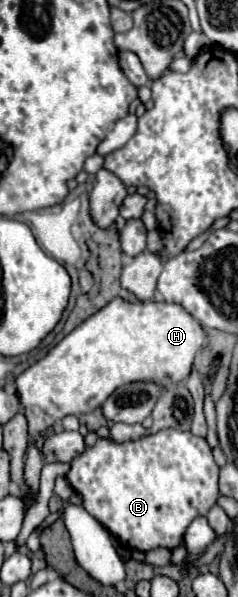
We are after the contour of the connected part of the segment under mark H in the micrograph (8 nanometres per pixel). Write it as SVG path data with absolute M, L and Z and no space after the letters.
M116 297L104 309L100 309L82 325L78 325L70 335L66 335L44 359L36 361L22 375L18 375L16 377L18 395L22 405L26 407L26 417L30 425L30 445L24 461L24 479L32 487L32 491L38 491L40 469L44 465L38 449L34 447L34 439L42 431L46 431L50 425L54 425L54 421L66 415L82 415L94 411L120 385L128 385L134 381L152 381L152 383L160 383L160 387L166 389L174 383L188 379L194 359L204 347L204 343L206 343L204 327L180 303L166 303L166 301L130 303L122 297Z

